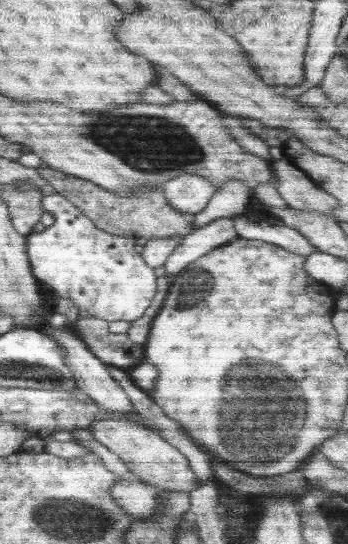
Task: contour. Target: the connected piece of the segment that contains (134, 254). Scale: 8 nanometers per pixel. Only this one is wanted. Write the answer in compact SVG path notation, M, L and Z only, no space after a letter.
M46 193L42 208L55 217L55 222L41 233L26 238L32 274L39 283L50 288L56 296L68 297L76 305L79 319L139 320L154 298L159 271L145 263L135 238L111 235L95 227L61 194Z

